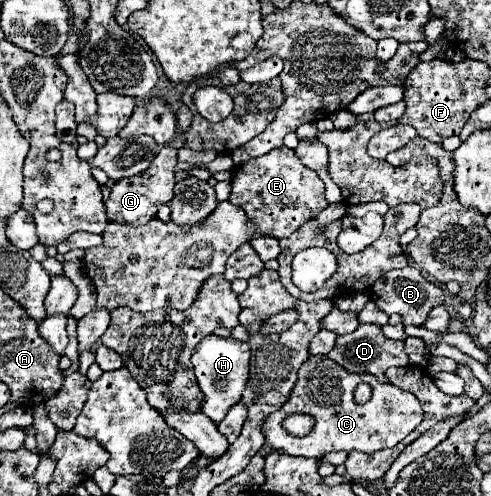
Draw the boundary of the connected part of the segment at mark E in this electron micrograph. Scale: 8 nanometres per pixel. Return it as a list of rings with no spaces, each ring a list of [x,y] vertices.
[[[286,146],[274,148],[274,152],[268,152],[266,156],[234,166],[232,192],[228,200],[242,208],[256,224],[256,234],[252,238],[272,236],[278,240],[288,238],[296,228],[300,228],[310,218],[316,218],[316,214],[328,206],[324,184],[318,174],[306,168],[296,152]]]

